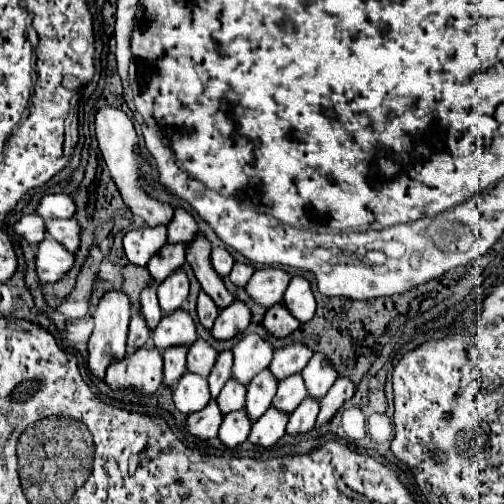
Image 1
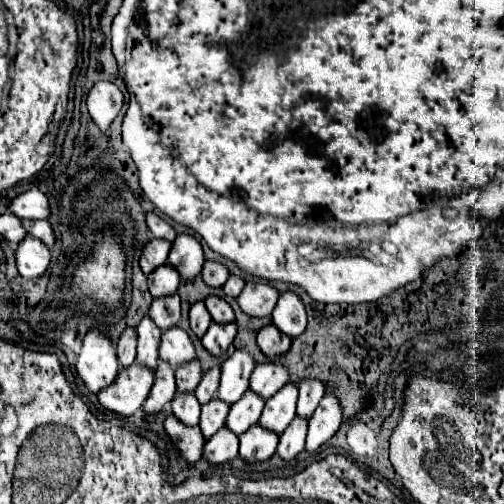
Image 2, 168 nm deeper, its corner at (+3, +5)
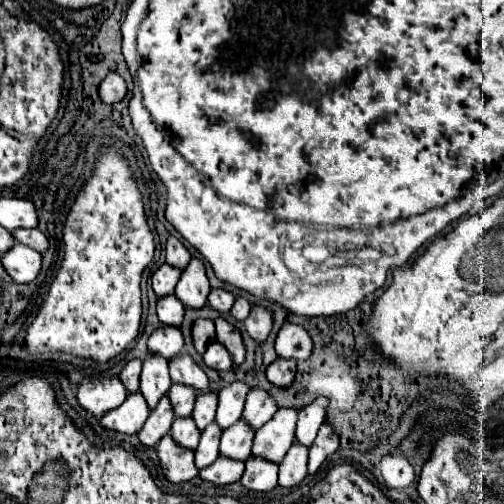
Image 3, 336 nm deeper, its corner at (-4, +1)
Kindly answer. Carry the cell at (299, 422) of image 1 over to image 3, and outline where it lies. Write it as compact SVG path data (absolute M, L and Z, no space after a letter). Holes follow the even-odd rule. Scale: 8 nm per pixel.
M292 446L280 464L278 484L282 488L292 488L292 486L300 484L306 476L306 462L308 462L308 448Z

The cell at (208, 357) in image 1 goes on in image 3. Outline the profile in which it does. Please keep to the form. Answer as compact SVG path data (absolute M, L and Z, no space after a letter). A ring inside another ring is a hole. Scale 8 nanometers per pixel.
M172 384L168 398L170 398L170 404L172 404L176 418L186 418L192 414L192 406L194 406L194 398L196 398L194 390L188 390L186 386Z

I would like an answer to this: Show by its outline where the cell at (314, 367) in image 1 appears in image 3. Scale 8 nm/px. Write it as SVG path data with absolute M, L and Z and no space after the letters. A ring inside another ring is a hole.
M318 398L318 402L308 404L298 412L298 424L296 424L296 442L310 448L320 424L324 424L324 398Z

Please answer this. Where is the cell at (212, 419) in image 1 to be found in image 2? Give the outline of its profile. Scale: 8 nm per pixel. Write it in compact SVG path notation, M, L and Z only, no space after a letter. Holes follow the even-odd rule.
M169 416L165 420L165 430L171 436L171 440L177 444L183 460L187 460L187 462L201 460L207 440L199 426L187 426L179 418Z

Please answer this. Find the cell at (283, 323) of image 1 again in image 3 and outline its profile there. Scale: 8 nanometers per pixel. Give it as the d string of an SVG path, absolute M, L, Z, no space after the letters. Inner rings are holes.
M278 358L266 370L268 382L278 388L290 388L294 382L294 374L296 374L296 362L286 362L282 358Z

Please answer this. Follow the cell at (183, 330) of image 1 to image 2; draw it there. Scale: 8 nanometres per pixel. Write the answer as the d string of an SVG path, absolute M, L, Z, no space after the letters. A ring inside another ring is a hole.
M173 326L173 328L165 330L161 334L159 356L175 368L181 366L183 362L193 360L195 358L195 348L193 348L193 342L191 342L189 334L179 326Z

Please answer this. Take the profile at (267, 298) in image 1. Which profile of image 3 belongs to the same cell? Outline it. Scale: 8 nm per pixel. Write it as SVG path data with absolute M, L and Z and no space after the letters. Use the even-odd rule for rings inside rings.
M262 306L252 308L250 318L244 320L244 326L246 326L248 336L250 336L254 342L262 344L262 342L268 338L270 330L272 330L272 314L270 314L270 310L266 310L266 308L262 308Z

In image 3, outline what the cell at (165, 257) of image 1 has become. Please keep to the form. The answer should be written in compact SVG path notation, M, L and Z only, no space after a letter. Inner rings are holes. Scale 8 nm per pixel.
M176 296L158 300L158 320L162 326L180 328L182 318L184 318L184 306L180 306L180 300Z

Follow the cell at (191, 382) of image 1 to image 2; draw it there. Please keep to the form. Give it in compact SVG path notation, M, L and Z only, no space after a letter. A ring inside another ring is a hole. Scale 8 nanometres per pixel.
M177 392L171 402L171 410L187 426L195 426L201 416L201 404L197 402L195 392Z

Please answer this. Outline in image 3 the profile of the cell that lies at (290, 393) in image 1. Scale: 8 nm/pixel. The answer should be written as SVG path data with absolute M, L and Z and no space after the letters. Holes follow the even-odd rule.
M278 410L262 430L256 430L254 444L252 444L252 458L262 458L274 464L280 464L286 456L288 448L294 442L294 428L296 428L296 410Z

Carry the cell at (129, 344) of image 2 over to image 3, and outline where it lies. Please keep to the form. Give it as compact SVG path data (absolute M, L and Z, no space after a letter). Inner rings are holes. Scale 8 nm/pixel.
M130 360L130 362L122 368L122 372L120 372L120 382L124 384L124 388L126 388L128 394L134 394L134 392L138 390L140 366L142 366L140 360Z

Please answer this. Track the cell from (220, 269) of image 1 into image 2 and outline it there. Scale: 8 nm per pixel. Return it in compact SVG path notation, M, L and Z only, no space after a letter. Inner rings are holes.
M207 260L205 264L203 264L203 270L201 270L201 274L203 274L203 280L209 284L209 286L223 286L225 284L225 280L227 280L227 276L229 276L229 270L221 264L221 262L213 262L213 260Z

